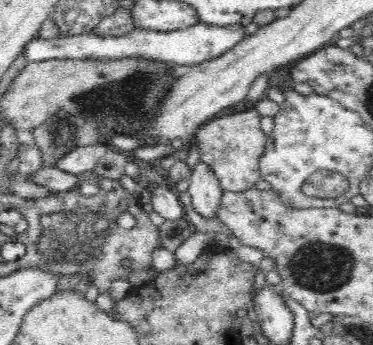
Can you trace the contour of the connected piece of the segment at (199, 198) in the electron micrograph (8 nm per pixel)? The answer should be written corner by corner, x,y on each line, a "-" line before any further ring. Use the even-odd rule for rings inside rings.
200,160
191,171
189,178
190,184
187,191
191,195
195,211
204,217
216,217
224,193
216,179
216,174
208,168
208,164

